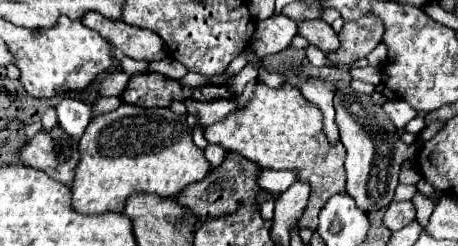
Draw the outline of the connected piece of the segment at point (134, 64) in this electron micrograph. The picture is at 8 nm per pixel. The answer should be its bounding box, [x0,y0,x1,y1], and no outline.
[120,57,148,75]

